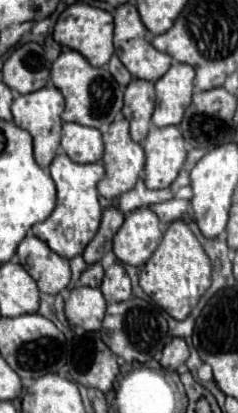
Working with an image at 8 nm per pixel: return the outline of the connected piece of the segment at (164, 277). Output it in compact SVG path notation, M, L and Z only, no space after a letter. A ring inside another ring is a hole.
M173 221L163 235L157 251L151 259L143 265L139 273L141 289L159 305L163 307L173 319L185 319L201 295L211 285L211 261L203 251L201 243L193 235L193 231L183 221Z

